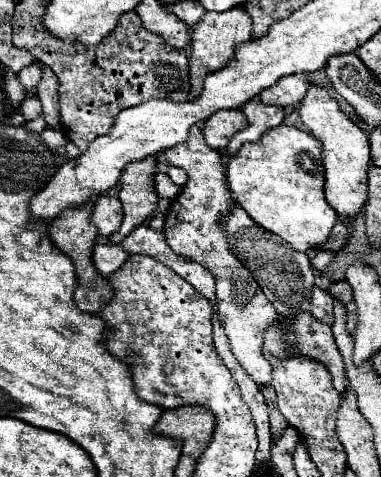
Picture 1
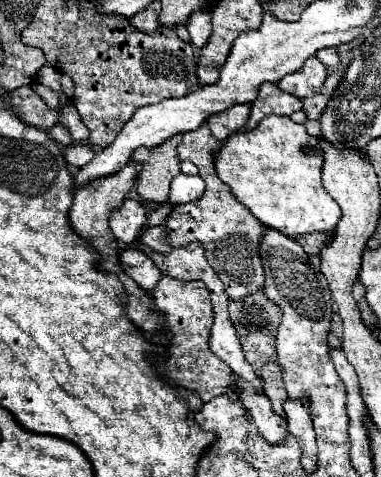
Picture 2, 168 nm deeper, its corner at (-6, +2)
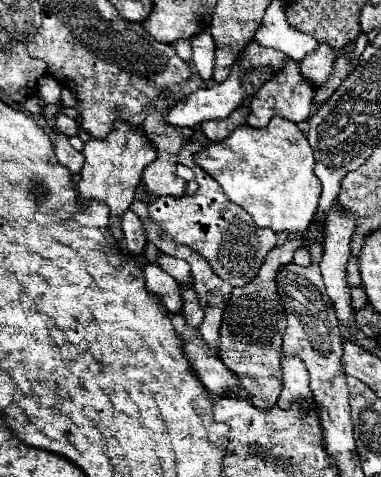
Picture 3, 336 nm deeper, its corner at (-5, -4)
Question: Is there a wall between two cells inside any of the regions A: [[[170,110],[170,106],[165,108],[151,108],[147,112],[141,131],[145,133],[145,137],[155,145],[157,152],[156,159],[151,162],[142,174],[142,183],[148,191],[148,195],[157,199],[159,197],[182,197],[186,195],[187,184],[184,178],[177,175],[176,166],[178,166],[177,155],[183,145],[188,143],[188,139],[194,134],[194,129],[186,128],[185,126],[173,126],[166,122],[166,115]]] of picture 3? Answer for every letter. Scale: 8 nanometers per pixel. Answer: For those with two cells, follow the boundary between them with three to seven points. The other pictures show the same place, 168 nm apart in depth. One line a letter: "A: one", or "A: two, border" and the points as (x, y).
A: one

